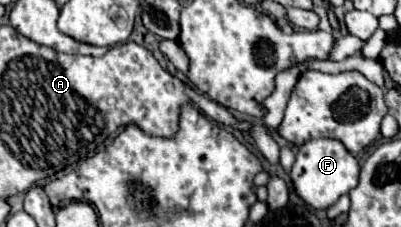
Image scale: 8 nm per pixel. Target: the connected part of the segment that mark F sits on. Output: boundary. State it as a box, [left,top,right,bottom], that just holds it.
[291,138,361,210]

